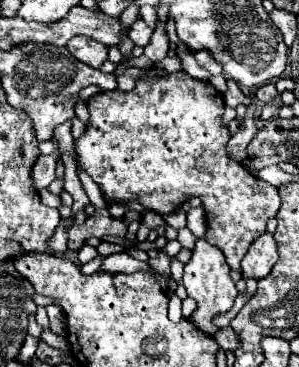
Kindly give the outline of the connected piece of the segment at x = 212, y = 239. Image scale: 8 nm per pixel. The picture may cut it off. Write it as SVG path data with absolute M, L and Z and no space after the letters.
M182 70L182 72L174 72L174 74L162 74L162 76L150 74L148 78L136 80L134 90L130 90L130 92L108 90L108 92L98 92L98 94L94 94L94 96L88 100L88 112L90 112L90 122L88 122L88 126L86 126L86 132L74 142L74 150L76 150L76 156L78 156L76 162L78 162L78 166L100 186L104 200L116 202L116 204L138 202L138 204L142 204L146 210L152 210L152 212L158 212L158 214L172 214L172 212L178 210L190 196L198 196L198 198L202 200L208 225L205 240L208 240L210 244L216 244L216 246L224 252L228 266L230 266L232 270L238 270L238 272L240 272L240 260L242 260L242 256L246 254L248 244L250 244L260 232L266 230L268 218L270 218L270 216L276 216L276 212L278 212L278 208L280 208L280 196L278 196L278 190L276 190L274 186L270 186L268 182L262 182L262 180L254 178L242 164L234 162L234 160L226 154L226 144L228 144L228 140L230 140L230 134L228 134L228 128L222 124L222 114L224 114L224 98L222 98L222 94L220 94L214 86L210 86L208 82L200 82L200 80L190 78L184 70Z

